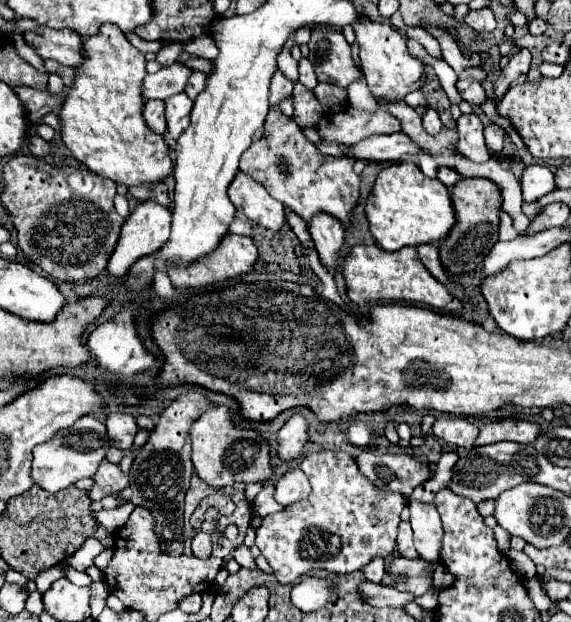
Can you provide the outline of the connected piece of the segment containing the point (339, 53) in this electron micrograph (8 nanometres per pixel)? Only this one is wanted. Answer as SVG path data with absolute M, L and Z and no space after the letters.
M331 25L311 27L309 49L309 59L319 81L347 89L349 83L361 77L361 73L355 69L351 47L345 41L341 29L335 29Z

